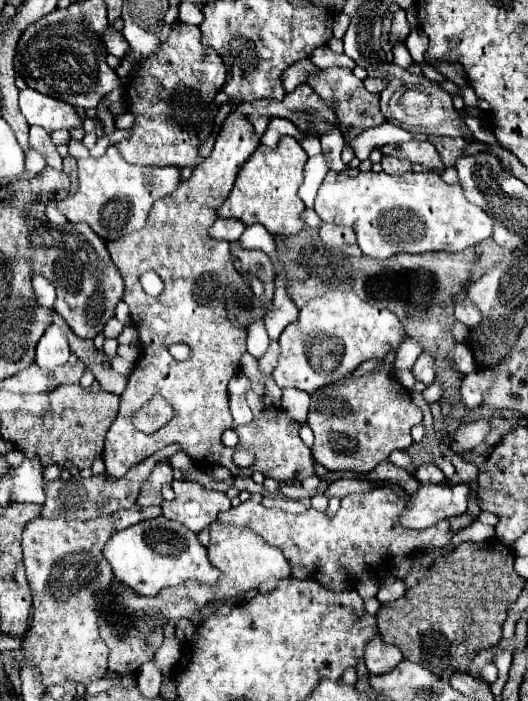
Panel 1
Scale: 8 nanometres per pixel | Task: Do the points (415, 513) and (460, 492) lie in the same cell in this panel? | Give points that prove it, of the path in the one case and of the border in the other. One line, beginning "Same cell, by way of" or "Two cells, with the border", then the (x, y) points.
Same cell, by way of (418, 508), (443, 504), (456, 508)

